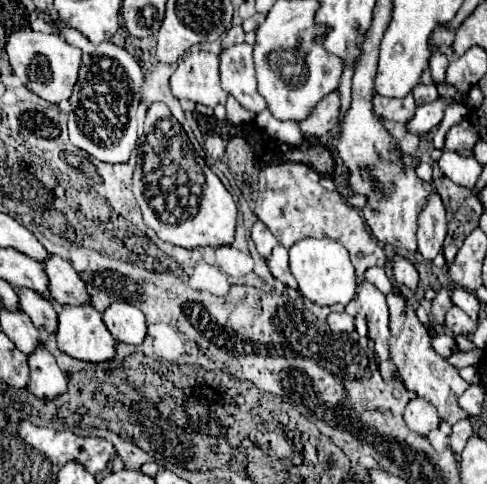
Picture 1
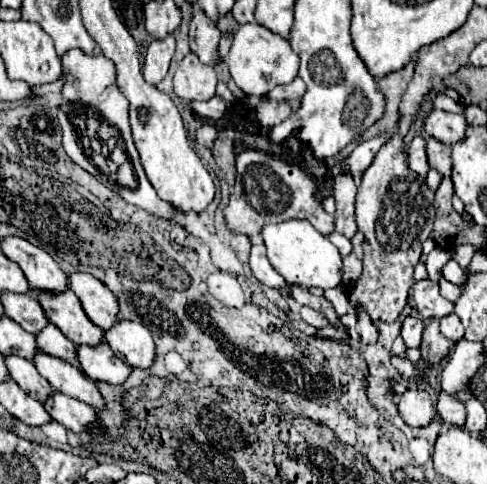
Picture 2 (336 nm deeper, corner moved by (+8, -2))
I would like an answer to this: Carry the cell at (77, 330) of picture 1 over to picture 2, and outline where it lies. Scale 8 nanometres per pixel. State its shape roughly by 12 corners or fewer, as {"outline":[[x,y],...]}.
{"outline":[[106,341],[78,345],[82,369],[94,381],[124,383],[130,375]]}

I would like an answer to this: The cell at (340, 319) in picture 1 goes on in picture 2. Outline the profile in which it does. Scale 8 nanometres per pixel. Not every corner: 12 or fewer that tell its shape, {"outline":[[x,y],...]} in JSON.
{"outline":[[302,307],[302,319],[316,327],[328,327],[326,315],[310,307]]}

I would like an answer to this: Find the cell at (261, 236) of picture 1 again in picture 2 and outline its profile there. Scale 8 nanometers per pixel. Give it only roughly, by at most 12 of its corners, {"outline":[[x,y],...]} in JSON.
{"outline":[[252,245],[250,269],[266,287],[282,289],[284,277],[266,257],[266,247]]}

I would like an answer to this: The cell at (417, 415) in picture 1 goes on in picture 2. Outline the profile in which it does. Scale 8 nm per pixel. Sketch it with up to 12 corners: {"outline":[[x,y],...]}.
{"outline":[[408,389],[398,403],[410,427],[424,427],[436,417],[424,389]]}

